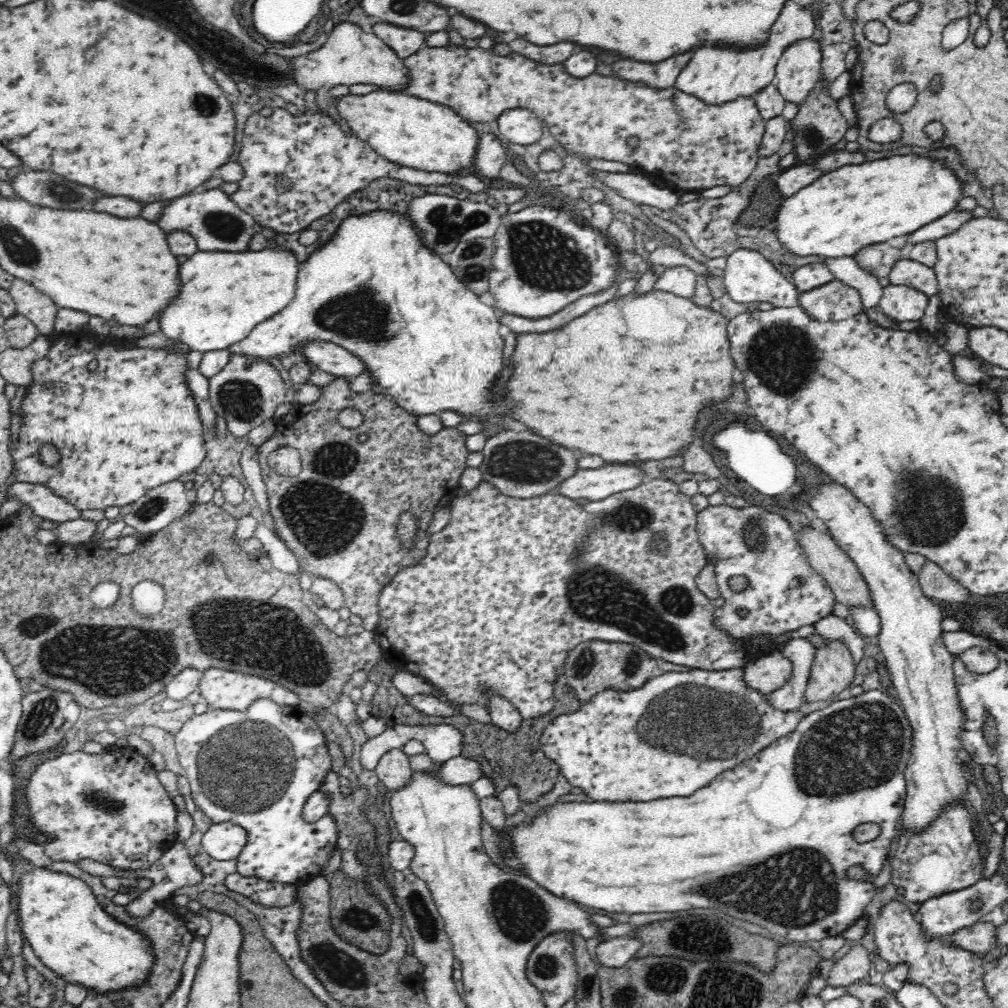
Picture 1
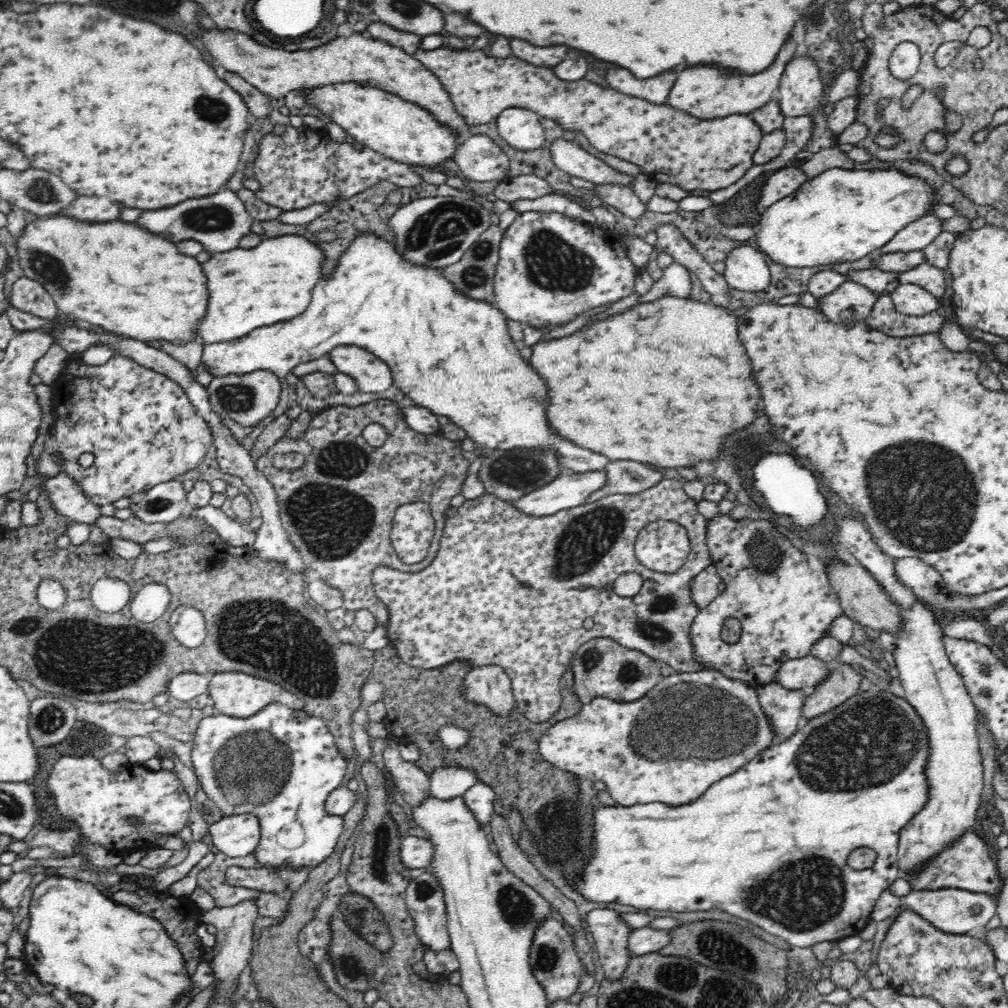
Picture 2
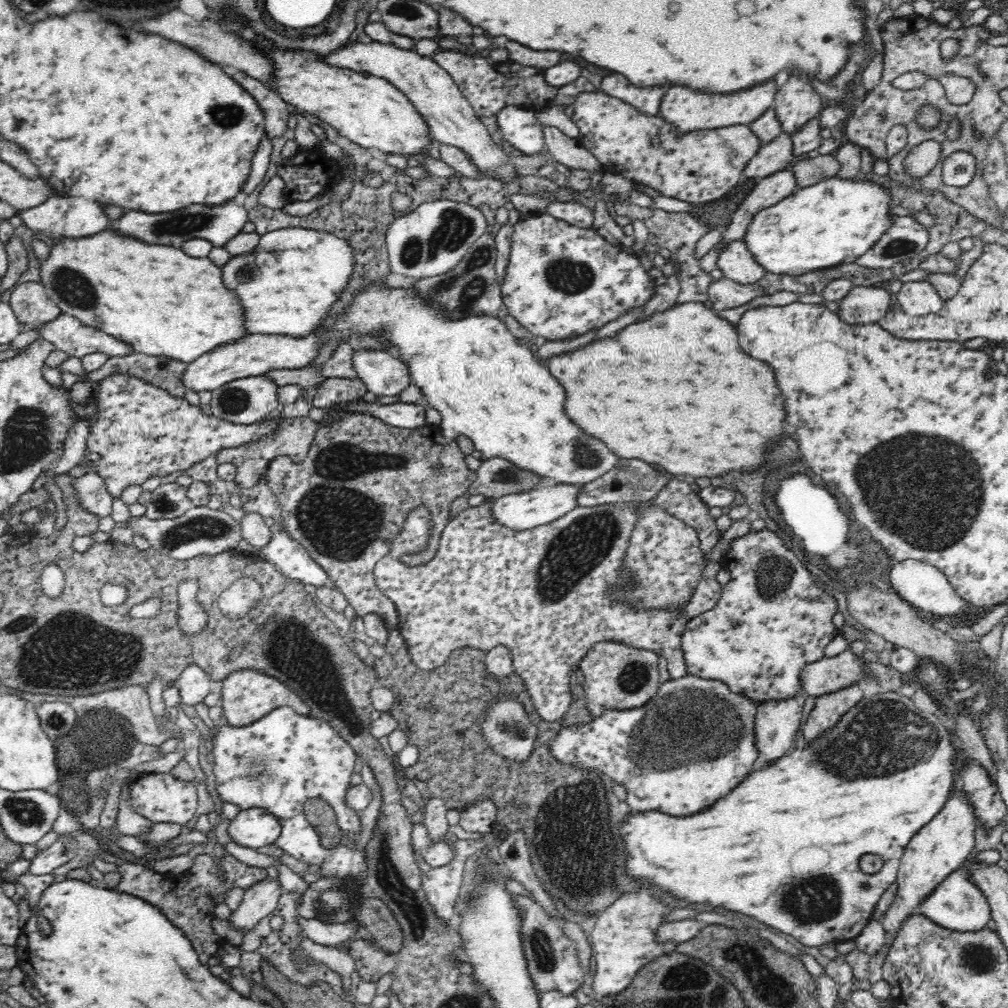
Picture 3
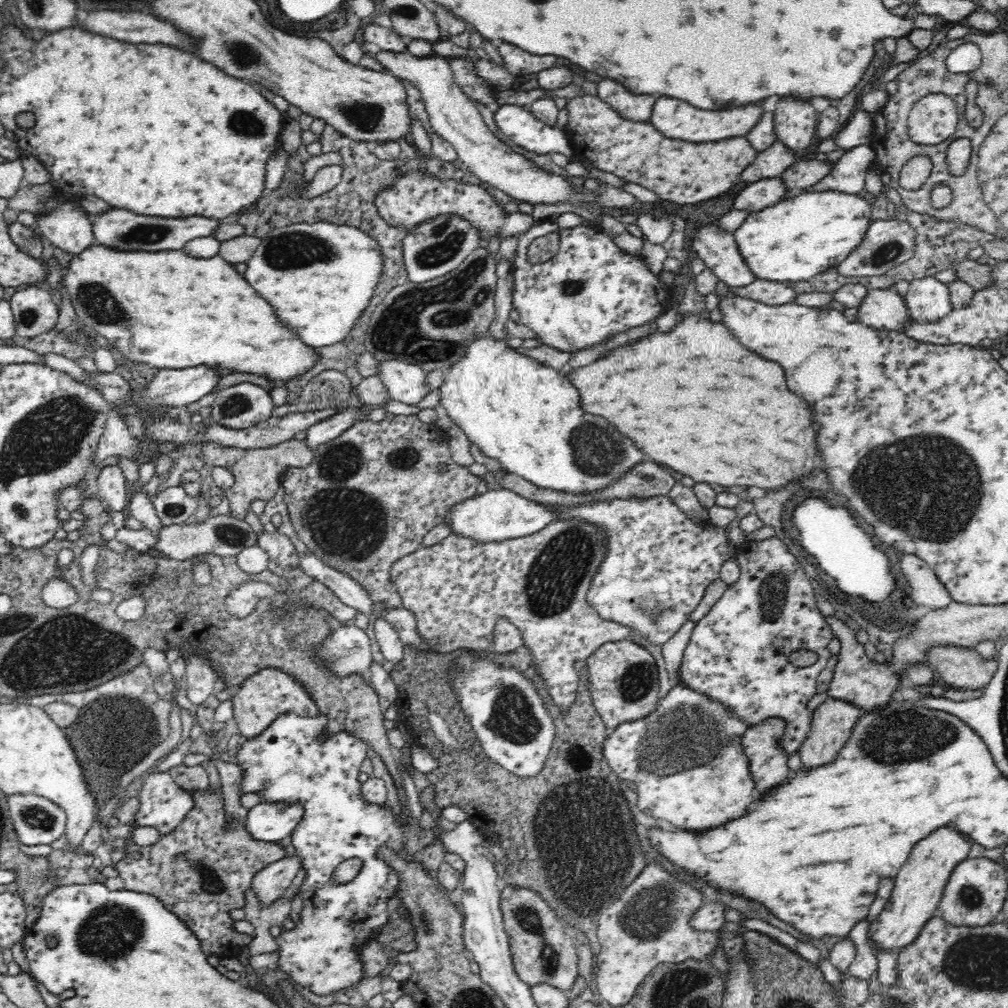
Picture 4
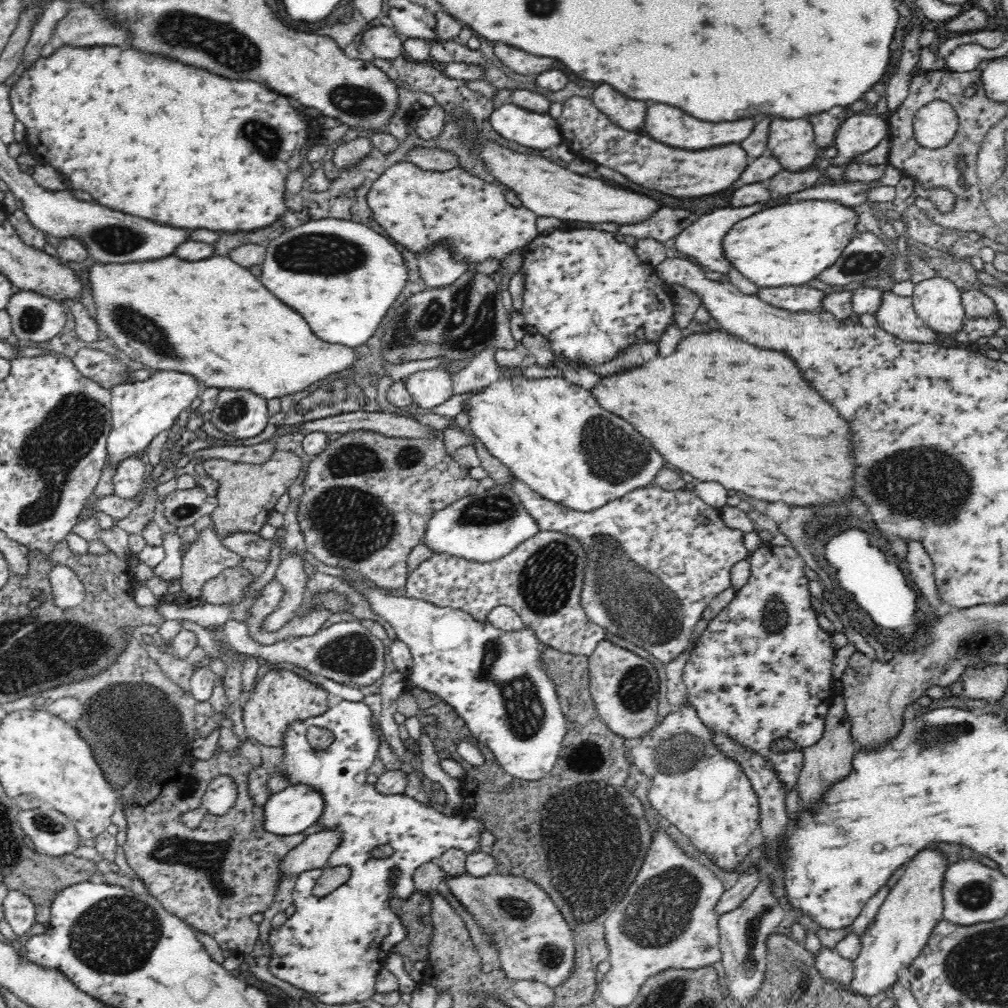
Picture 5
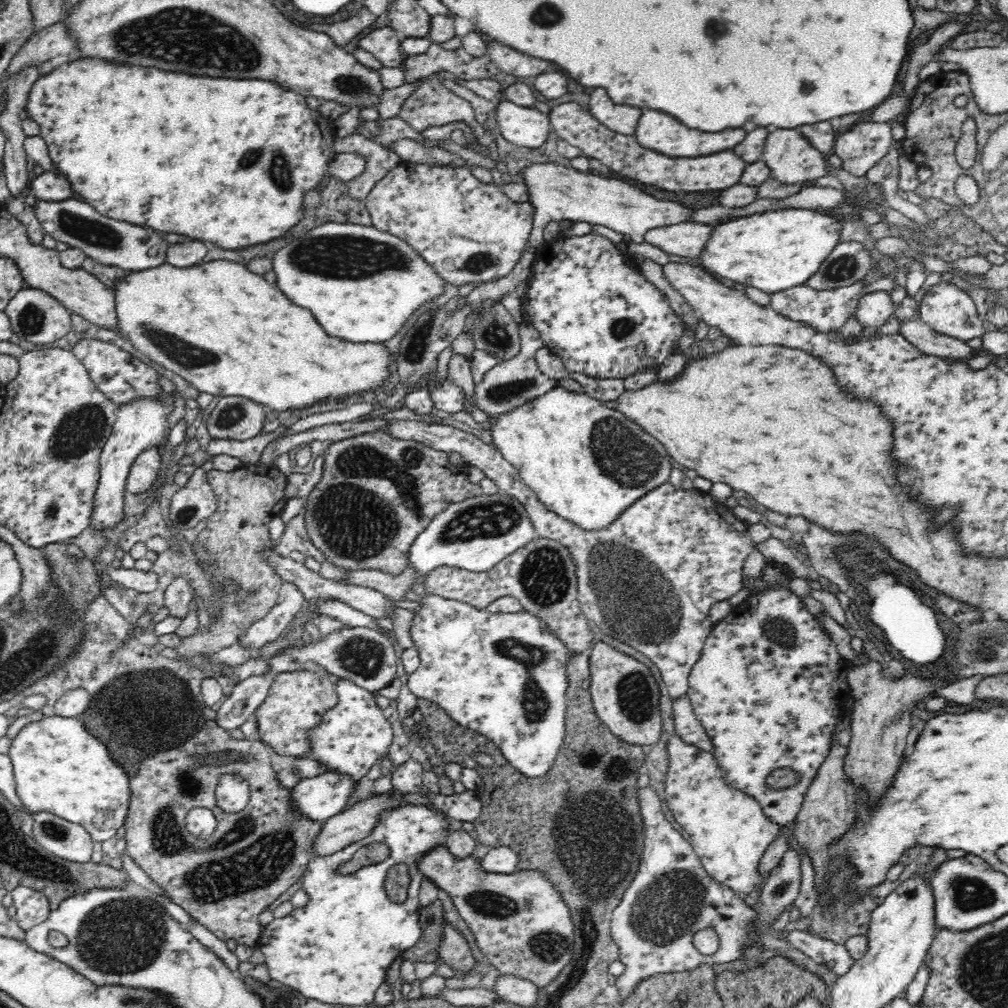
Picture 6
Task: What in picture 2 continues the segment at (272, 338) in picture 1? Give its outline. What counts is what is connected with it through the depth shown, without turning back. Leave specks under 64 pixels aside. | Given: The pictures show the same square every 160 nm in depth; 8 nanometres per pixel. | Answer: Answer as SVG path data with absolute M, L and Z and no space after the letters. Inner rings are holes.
M364 234L356 238L338 259L336 274L326 278L326 284L316 284L312 302L301 316L272 327L256 328L242 338L204 343L201 361L206 372L215 378L224 378L268 371L278 378L286 378L288 371L298 364L318 360L338 346L354 345L386 361L394 373L394 386L412 398L416 405L435 415L446 416L449 423L466 432L476 447L492 451L532 451L544 455L554 451L560 472L565 474L599 472L609 463L604 454L574 444L550 426L550 388L536 368L532 368L530 361L522 358L518 346L508 334L508 322L504 322L505 315L500 309L462 296L438 270L403 262L395 252L392 240L384 242Z

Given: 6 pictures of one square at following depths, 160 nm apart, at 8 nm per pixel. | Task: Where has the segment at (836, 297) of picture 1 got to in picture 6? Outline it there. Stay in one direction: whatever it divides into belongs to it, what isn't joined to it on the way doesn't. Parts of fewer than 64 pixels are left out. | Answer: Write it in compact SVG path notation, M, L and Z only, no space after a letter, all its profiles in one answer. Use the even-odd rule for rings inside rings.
M907 294L900 304L900 308L895 308L893 317L899 321L898 333L901 336L906 337L914 346L917 346L920 351L928 356L937 356L942 360L953 360L953 361L968 361L974 356L978 356L979 353L983 351L974 349L969 346L968 343L960 339L955 339L954 337L944 336L939 332L936 332L932 327L928 326L925 322L920 319L920 311L918 307L918 302L914 299L913 295Z

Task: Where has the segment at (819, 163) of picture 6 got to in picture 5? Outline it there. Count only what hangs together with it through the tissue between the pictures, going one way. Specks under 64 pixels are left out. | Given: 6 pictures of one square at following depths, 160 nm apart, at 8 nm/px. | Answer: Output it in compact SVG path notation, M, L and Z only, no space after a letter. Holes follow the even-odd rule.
M807 119L772 120L768 155L776 158L779 166L787 172L804 172L816 166L818 147L813 126Z

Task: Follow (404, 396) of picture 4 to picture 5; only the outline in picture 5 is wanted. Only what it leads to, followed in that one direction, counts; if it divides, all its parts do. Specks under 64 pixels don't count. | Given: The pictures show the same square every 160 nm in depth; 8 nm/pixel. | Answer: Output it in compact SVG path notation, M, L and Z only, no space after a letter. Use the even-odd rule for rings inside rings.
M440 368L409 375L404 386L414 397L416 409L421 411L438 408L454 396L452 375Z

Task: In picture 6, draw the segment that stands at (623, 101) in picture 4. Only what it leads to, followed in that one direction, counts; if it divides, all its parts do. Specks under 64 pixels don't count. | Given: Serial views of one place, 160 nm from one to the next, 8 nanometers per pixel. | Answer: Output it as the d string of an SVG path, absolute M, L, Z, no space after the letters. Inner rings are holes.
M602 88L589 94L587 110L604 127L626 136L633 136L641 115L641 110L634 106L618 106L610 102Z

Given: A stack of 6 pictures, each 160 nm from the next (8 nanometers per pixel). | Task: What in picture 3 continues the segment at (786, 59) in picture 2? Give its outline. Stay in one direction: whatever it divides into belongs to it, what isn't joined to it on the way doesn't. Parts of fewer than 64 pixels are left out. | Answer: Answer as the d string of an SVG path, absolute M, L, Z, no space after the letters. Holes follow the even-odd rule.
M775 80L754 86L752 90L742 90L736 96L694 96L692 92L686 92L686 88L670 88L665 90L659 104L658 116L667 124L675 128L677 134L684 136L690 132L702 130L718 130L718 128L730 128L730 126L748 126L762 116L768 108L774 104L777 91Z

